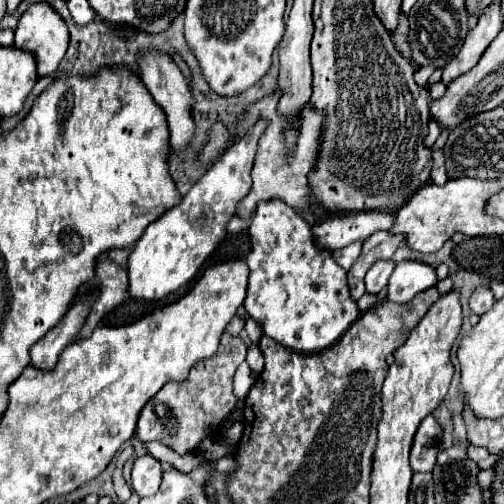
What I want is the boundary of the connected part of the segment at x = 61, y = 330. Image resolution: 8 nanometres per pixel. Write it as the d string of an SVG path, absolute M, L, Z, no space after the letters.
M79 303L75 307L71 307L65 317L61 319L61 323L57 327L53 327L41 341L37 341L33 347L31 347L31 365L41 369L41 371L51 371L59 359L59 353L65 349L65 345L69 345L81 325L83 325L83 319L87 317L87 309L85 307L87 303Z

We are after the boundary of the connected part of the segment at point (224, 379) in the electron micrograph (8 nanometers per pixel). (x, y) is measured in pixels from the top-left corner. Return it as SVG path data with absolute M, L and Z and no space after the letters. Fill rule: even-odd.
M227 331L221 335L219 353L209 361L199 361L193 365L189 377L181 381L181 407L177 397L163 397L149 401L137 421L137 437L141 441L161 441L167 447L173 447L177 453L185 455L197 447L203 437L215 437L221 423L237 407L237 397L233 395L233 375L239 363L245 361L247 345L241 337L233 337ZM181 409L181 411L179 411Z

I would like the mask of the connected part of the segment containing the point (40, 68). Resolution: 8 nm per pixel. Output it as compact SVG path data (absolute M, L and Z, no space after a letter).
M35 3L21 15L13 45L17 45L17 49L21 51L31 51L35 55L37 73L39 77L43 77L43 75L51 75L57 71L67 51L67 43L69 43L69 31L67 31L65 21L55 13L53 7L49 7L49 3Z

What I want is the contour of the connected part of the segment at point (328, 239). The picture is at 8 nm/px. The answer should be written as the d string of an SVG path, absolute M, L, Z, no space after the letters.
M383 211L347 213L341 217L329 217L313 225L313 239L319 249L337 251L353 241L367 241L377 231L389 231L393 227L393 215Z

